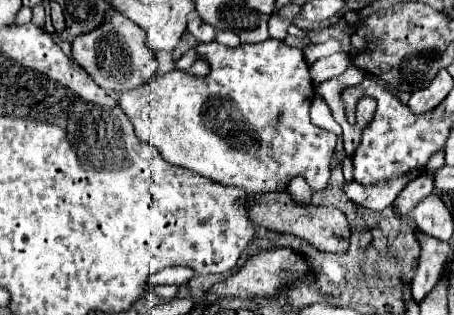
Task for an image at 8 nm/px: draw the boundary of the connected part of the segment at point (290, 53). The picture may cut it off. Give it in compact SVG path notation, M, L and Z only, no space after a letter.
M275 38L237 48L211 42L210 47L201 49L198 44L195 50L211 68L205 78L187 78L187 74L173 70L121 94L119 104L135 126L137 136L159 148L169 164L193 170L195 174L225 186L239 186L247 194L285 192L295 176L303 176L313 192L325 190L331 176L331 158L335 154L337 136L313 126L309 120L313 82L303 52Z

